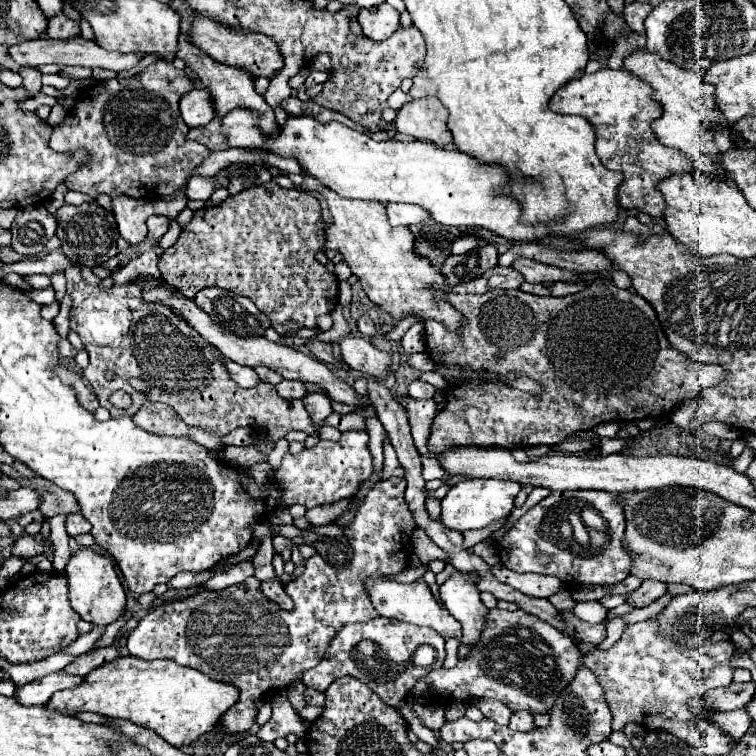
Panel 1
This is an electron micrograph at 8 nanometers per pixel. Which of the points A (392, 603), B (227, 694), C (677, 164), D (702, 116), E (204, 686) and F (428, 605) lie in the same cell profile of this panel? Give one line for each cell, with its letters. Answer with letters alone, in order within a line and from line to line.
A F
B E
C
D

